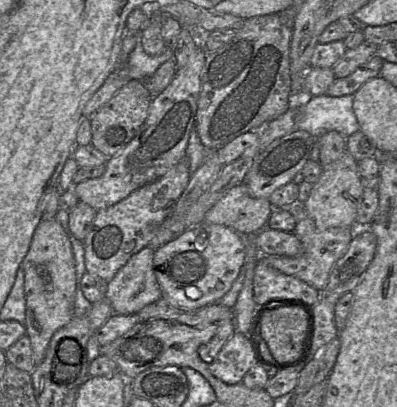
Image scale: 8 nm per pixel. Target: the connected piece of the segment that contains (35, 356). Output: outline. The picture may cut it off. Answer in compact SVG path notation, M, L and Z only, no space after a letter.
M56 218L40 220L37 225L22 267L26 301L26 335L30 339L32 360L38 365L44 359L52 335L74 316L76 272L72 245Z

